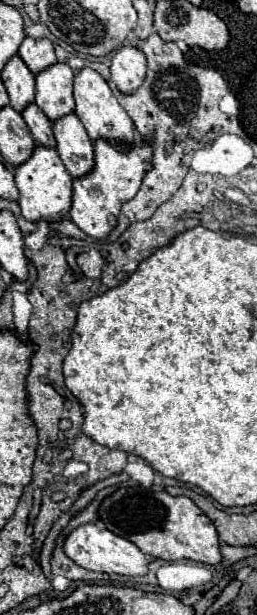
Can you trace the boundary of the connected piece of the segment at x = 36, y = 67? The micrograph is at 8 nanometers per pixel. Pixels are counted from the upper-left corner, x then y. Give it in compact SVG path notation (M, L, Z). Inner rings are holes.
M26 36L24 42L20 44L20 50L18 50L20 58L26 62L26 66L38 74L42 72L44 68L48 68L50 64L56 62L56 54L54 54L54 46L48 38L32 38L32 36Z

